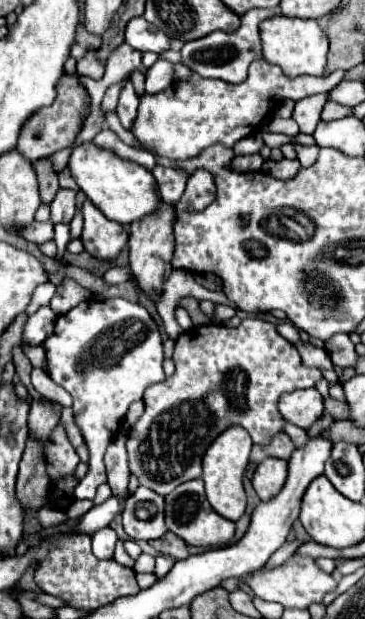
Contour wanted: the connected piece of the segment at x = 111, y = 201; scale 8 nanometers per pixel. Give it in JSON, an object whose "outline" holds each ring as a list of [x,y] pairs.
{"outline":[[[81,143],[73,147],[69,163],[67,163],[71,177],[79,185],[79,189],[91,199],[91,203],[111,221],[121,225],[129,225],[133,221],[143,219],[145,215],[157,211],[161,205],[161,197],[157,191],[157,181],[145,167],[127,161],[115,155],[109,149],[97,147],[95,143]]]}

